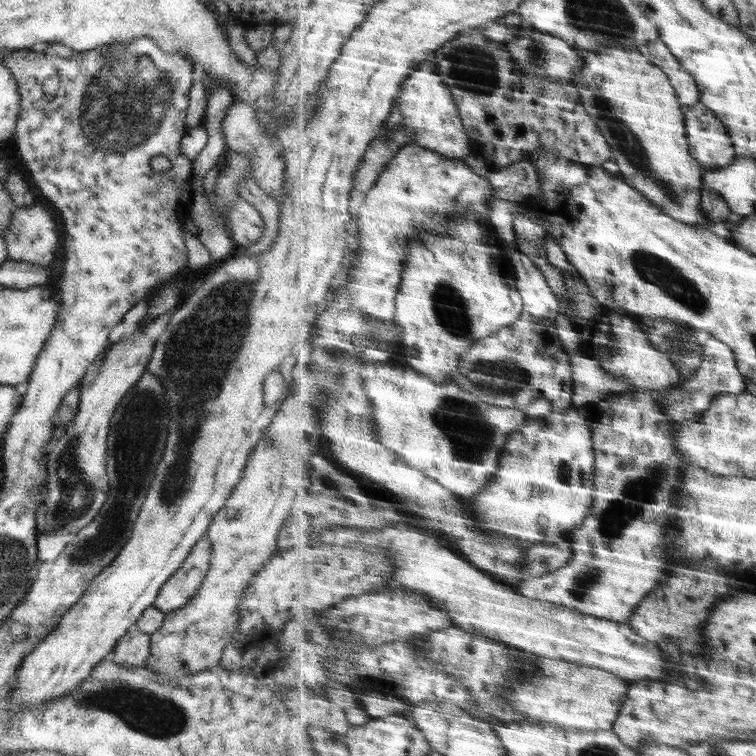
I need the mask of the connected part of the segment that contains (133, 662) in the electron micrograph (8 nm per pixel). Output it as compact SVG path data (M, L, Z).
M136 626L118 640L114 649L117 652L112 662L124 667L144 667L152 656L150 635L143 634Z

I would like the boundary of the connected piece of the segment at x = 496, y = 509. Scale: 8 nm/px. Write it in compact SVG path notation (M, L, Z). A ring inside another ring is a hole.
M553 412L542 419L526 421L522 430L508 438L500 460L500 469L486 483L480 496L463 498L472 508L478 526L486 528L496 542L512 542L524 548L530 548L530 544L540 542L564 542L560 536L566 536L568 530L579 529L588 517L590 509L594 507L597 454L593 437L593 427L585 422L583 412Z

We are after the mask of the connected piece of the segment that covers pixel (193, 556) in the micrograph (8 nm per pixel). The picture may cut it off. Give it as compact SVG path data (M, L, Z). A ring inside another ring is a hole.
M206 536L198 540L182 566L162 584L153 606L170 614L188 604L208 572L212 551Z

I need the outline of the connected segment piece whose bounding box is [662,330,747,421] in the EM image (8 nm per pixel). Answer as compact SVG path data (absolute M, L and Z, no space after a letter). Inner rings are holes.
M696 331L696 337L704 354L704 359L700 362L700 369L694 373L694 377L690 377L682 385L670 389L670 393L666 390L664 397L662 397L664 414L668 414L676 421L700 421L700 417L710 410L712 402L718 395L742 394L746 391L747 378L742 374L738 355L734 349L707 331Z

